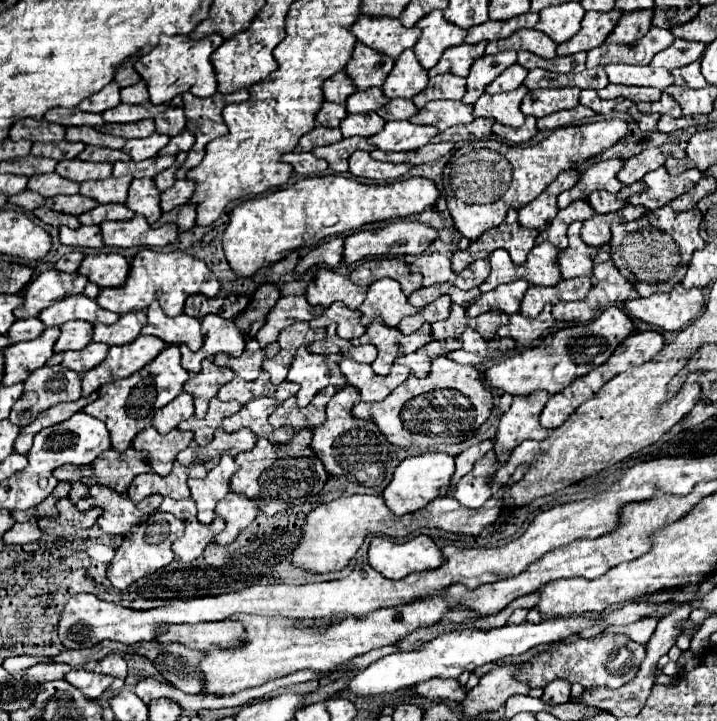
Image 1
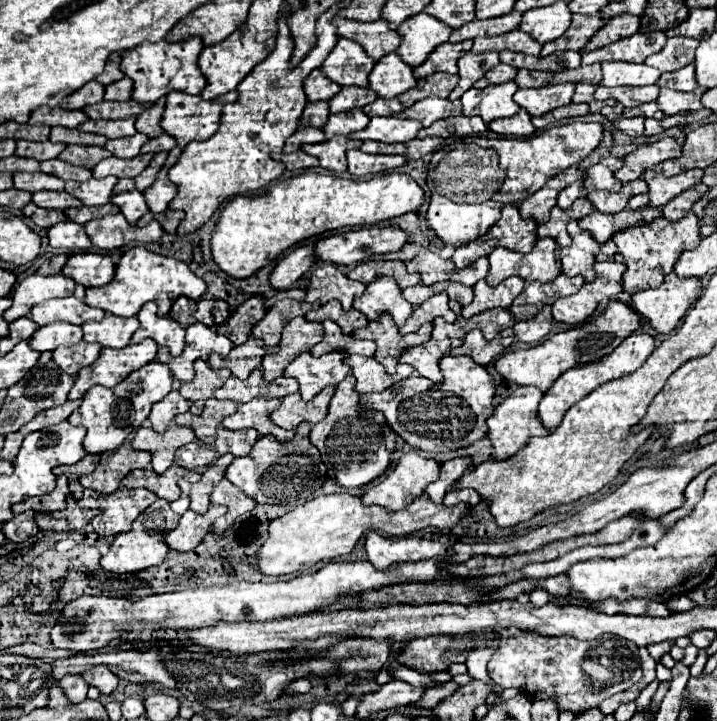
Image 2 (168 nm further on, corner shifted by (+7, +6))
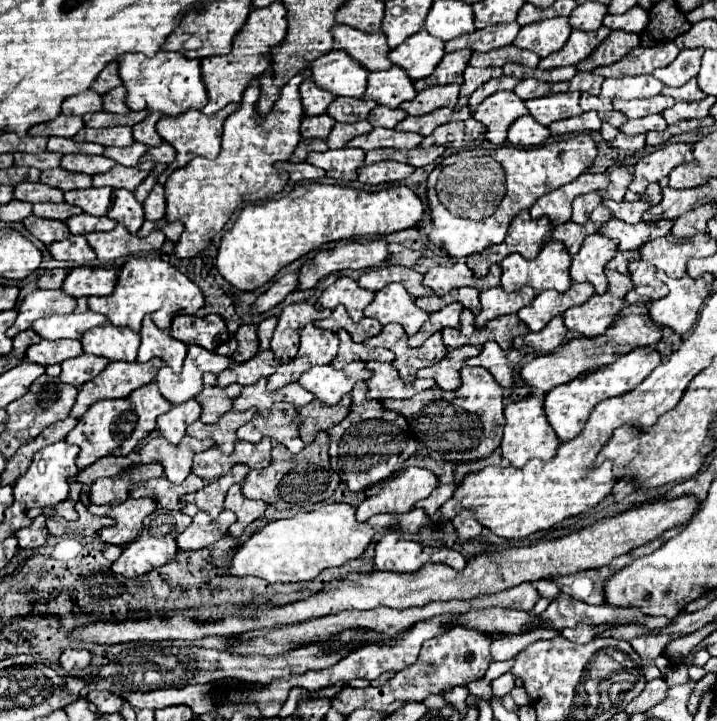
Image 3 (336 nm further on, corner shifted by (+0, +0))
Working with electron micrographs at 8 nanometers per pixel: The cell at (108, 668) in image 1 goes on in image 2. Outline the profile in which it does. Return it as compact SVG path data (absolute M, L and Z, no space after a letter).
M92 666L82 676L90 686L96 686L102 694L112 694L118 686L118 676L110 672L108 666Z

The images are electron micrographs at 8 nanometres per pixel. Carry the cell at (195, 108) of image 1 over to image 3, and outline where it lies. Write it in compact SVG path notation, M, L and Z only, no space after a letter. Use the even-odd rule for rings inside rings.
M227 104L221 112L217 112L217 114L213 114L213 116L205 116L205 114L201 114L199 110L185 112L185 114L181 114L181 116L177 116L177 118L173 118L173 116L163 116L163 118L155 124L155 128L157 128L159 136L161 136L167 144L171 144L171 146L175 148L177 158L175 158L175 162L173 162L173 164L169 164L169 166L167 166L167 170L159 176L159 182L161 182L161 184L165 184L167 176L169 176L173 170L177 170L177 168L185 166L187 162L191 162L191 160L193 160L193 158L197 158L197 156L205 156L205 158L213 160L213 158L219 154L223 122L225 122L225 118L227 118L229 114L233 114L235 110L239 110L239 104ZM197 138L203 138L203 144L201 144L201 140L197 140Z

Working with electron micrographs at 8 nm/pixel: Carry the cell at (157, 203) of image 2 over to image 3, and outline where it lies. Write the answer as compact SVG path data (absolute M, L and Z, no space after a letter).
M155 184L147 200L143 202L145 220L161 220L165 216L165 190L161 184Z

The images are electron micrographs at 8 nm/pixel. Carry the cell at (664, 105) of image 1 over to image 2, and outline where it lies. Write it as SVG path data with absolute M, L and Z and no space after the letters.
M644 102L642 106L634 106L634 108L628 108L624 110L626 116L644 116L644 118L656 118L656 120L662 120L664 114L662 110L658 110L658 104L656 102Z

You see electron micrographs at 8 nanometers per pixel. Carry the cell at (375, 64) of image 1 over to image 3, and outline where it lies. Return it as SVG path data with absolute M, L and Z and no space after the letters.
M329 52L311 64L311 80L333 96L361 98L369 72L345 52Z

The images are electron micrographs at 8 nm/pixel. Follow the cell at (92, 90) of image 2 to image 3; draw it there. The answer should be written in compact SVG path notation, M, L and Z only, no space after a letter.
M93 90L81 92L77 96L69 96L61 106L61 114L85 116L89 112L101 112L101 96Z

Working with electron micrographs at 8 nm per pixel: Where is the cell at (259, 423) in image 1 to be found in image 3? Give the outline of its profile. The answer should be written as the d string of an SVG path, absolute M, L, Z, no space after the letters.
M277 402L269 418L255 416L249 424L237 430L239 440L259 442L263 436L269 436L273 442L287 446L291 452L301 452L305 448L299 436L299 422L295 420L297 408L287 402Z

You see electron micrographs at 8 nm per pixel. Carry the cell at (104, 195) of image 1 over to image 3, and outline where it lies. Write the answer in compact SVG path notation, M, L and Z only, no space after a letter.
M85 188L65 192L65 202L79 206L91 216L105 216L111 204L111 188Z

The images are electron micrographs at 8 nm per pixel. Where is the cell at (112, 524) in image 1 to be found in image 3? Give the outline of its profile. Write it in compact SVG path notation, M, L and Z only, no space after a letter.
M129 498L123 504L107 504L107 506L89 506L91 514L99 514L99 516L109 516L113 518L117 524L103 528L99 532L101 542L105 544L129 544L133 540L137 540L137 536L141 534L143 528L143 520L155 510L155 502L149 498Z

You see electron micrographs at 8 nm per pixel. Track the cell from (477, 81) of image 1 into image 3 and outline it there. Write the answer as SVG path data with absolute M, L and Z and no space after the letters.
M467 66L465 72L463 72L465 82L461 84L459 104L457 104L457 106L467 106L469 96L471 96L481 84L485 84L485 82L491 80L491 78L499 78L499 76L503 76L503 70L501 70L501 68L473 68L473 66Z

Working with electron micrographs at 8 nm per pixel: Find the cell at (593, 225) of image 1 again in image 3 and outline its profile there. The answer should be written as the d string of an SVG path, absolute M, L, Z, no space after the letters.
M611 218L601 226L601 234L607 238L619 240L619 250L639 250L649 240L655 240L659 236L671 234L673 222L671 220L659 220L659 222L639 222L639 224L627 224L623 220Z

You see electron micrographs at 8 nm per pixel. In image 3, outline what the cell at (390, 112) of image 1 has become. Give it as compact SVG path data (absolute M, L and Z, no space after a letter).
M375 106L367 120L371 126L383 126L383 128L395 128L397 122L401 122L407 114L401 108L387 108L387 106Z

